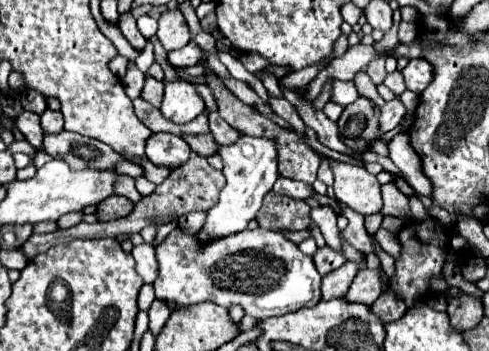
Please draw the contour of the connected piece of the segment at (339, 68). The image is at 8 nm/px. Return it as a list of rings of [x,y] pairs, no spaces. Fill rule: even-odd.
[[[357,43],[357,45],[349,47],[343,57],[333,59],[331,65],[329,65],[327,69],[323,69],[323,71],[311,81],[305,99],[313,101],[313,99],[319,95],[319,91],[323,89],[323,85],[325,85],[325,81],[327,81],[329,77],[335,77],[335,79],[339,81],[351,81],[351,79],[355,77],[355,73],[361,71],[361,69],[365,69],[371,59],[377,59],[377,53],[375,53],[373,45],[361,45],[361,43]]]

